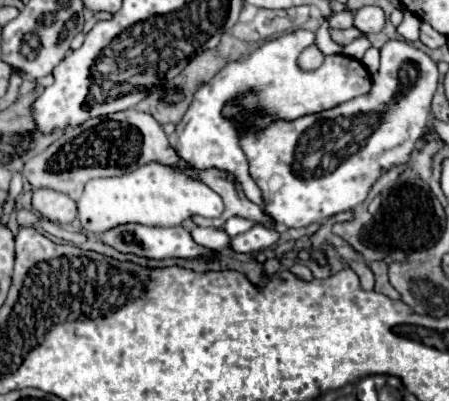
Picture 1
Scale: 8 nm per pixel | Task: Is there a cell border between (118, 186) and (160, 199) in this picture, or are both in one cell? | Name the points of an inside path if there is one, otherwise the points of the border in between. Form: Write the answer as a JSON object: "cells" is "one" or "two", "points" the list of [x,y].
{"cells":"one","points":[[147,197]]}

